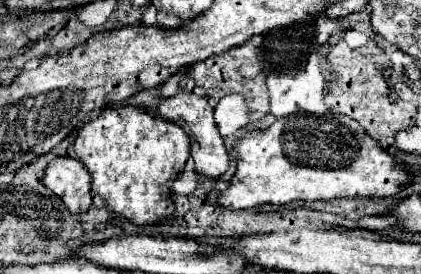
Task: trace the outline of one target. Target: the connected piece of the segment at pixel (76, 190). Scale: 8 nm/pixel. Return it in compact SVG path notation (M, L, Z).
M55 157L45 169L43 183L63 199L71 213L83 213L91 207L91 177L75 157Z

